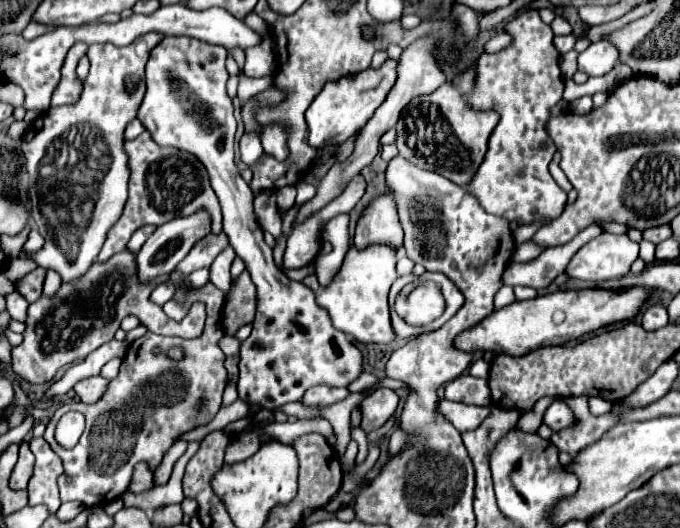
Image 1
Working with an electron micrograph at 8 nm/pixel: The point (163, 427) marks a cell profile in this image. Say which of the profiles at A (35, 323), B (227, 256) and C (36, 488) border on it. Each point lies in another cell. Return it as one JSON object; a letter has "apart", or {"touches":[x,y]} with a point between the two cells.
{"A":{"touches":[168,335]},"B":{"touches":[220,289]},"C":{"touches":[61,465]}}

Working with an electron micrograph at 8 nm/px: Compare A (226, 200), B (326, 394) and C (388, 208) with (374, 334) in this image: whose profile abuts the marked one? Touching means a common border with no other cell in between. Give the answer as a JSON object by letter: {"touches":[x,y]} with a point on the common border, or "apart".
{"A":{"touches":[331,322]},"B":"apart","C":{"touches":[378,243]}}

